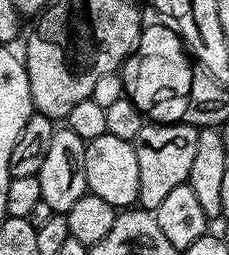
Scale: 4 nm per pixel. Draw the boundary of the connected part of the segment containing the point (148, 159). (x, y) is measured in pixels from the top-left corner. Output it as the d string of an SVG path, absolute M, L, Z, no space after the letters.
M188 122L176 124L144 124L133 141L140 167L139 205L146 211L156 212L165 196L176 186L189 181L193 159L196 158L198 128Z

